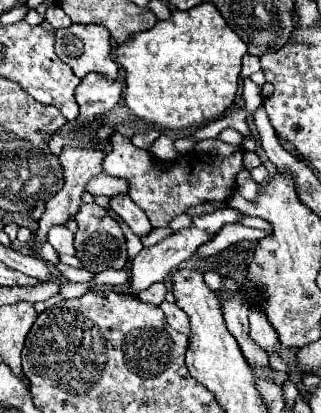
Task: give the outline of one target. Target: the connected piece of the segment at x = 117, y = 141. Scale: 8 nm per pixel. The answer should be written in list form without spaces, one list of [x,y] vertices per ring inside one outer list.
[[[121,133],[111,137],[113,151],[103,161],[103,171],[113,177],[129,179],[129,197],[145,211],[153,227],[167,227],[175,215],[185,213],[185,209],[209,201],[227,201],[235,191],[235,175],[243,169],[243,151],[233,153],[231,157],[205,155],[191,151],[181,155],[177,161],[161,163],[151,157],[149,151],[135,147]]]

